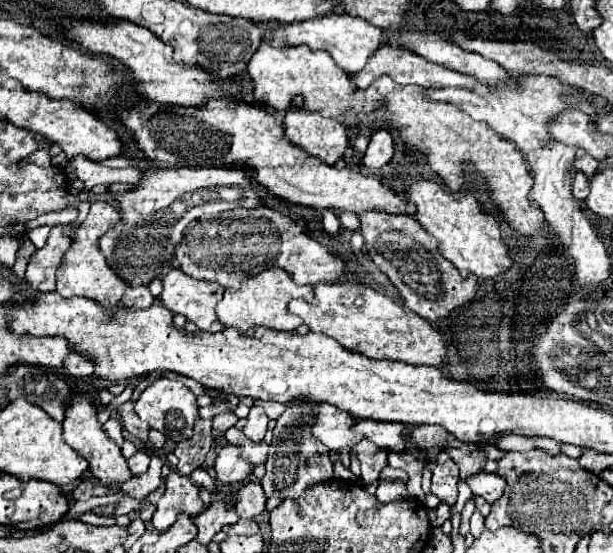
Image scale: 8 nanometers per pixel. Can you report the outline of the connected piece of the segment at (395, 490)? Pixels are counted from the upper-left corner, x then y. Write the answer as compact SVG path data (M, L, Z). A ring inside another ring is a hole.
M382 480L380 486L376 488L376 498L378 498L380 502L406 500L406 498L408 498L406 482L402 482L402 480Z

